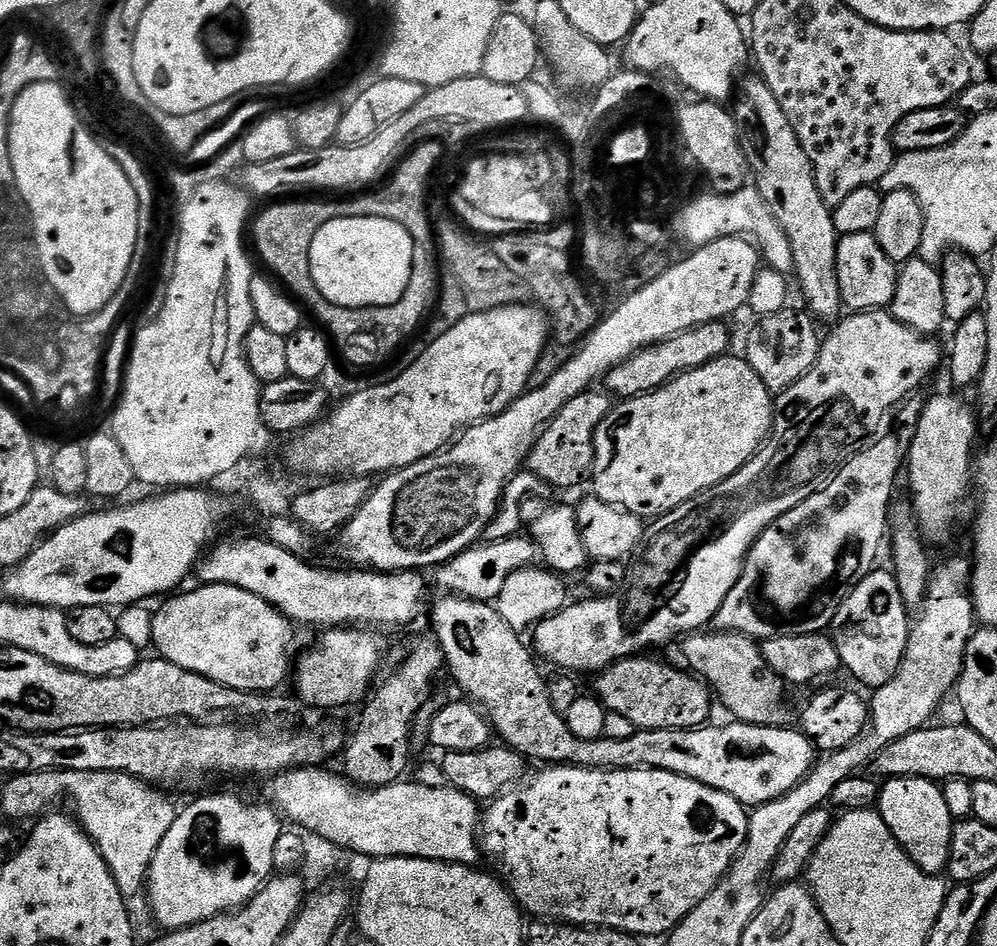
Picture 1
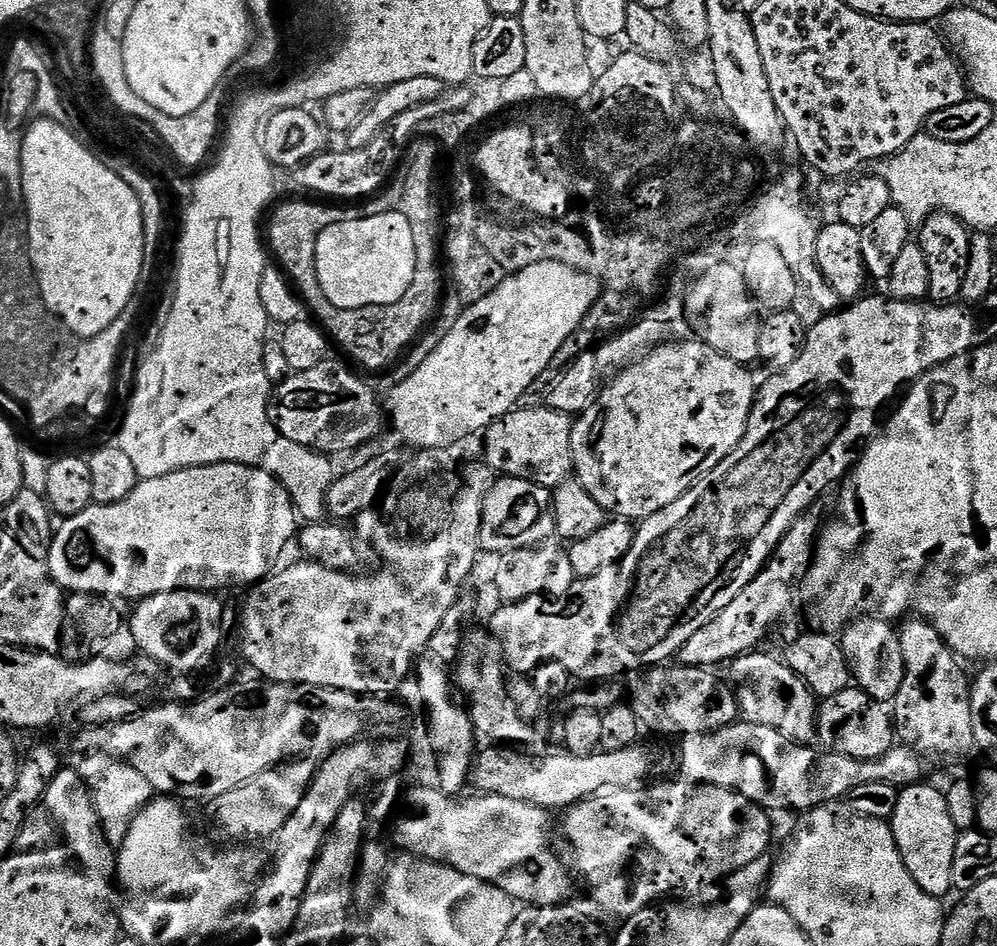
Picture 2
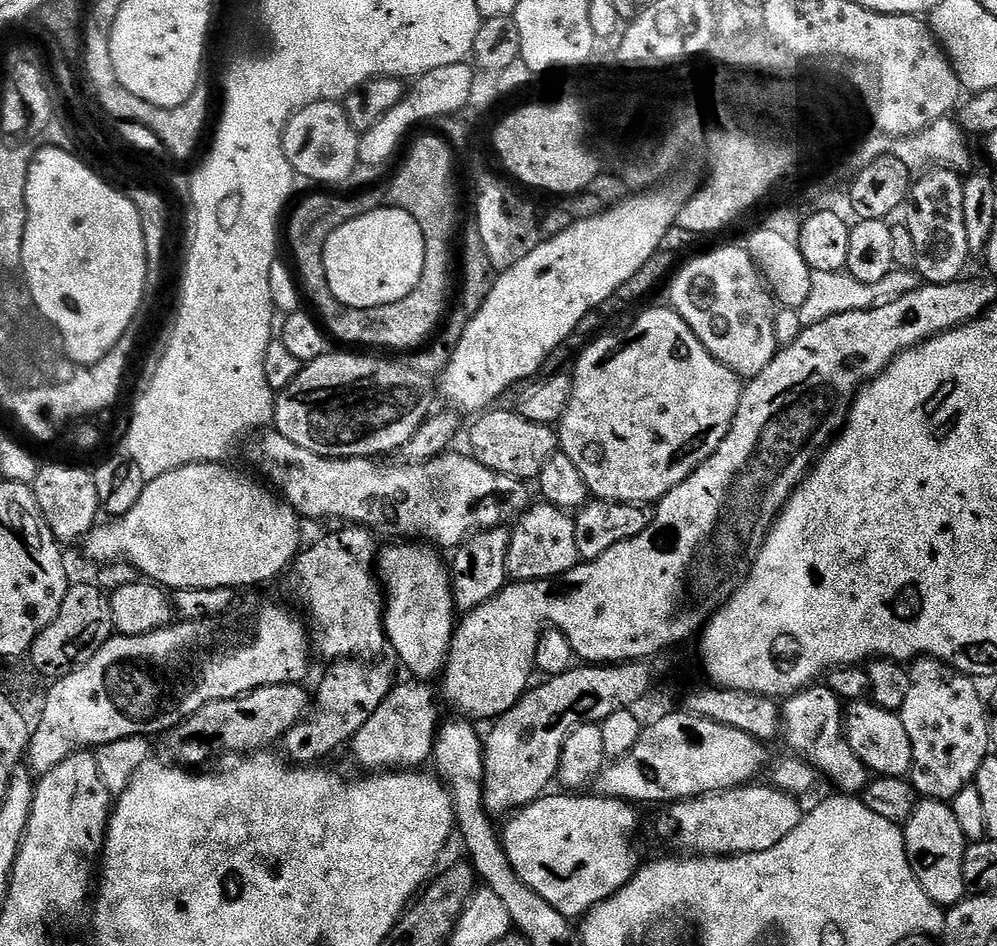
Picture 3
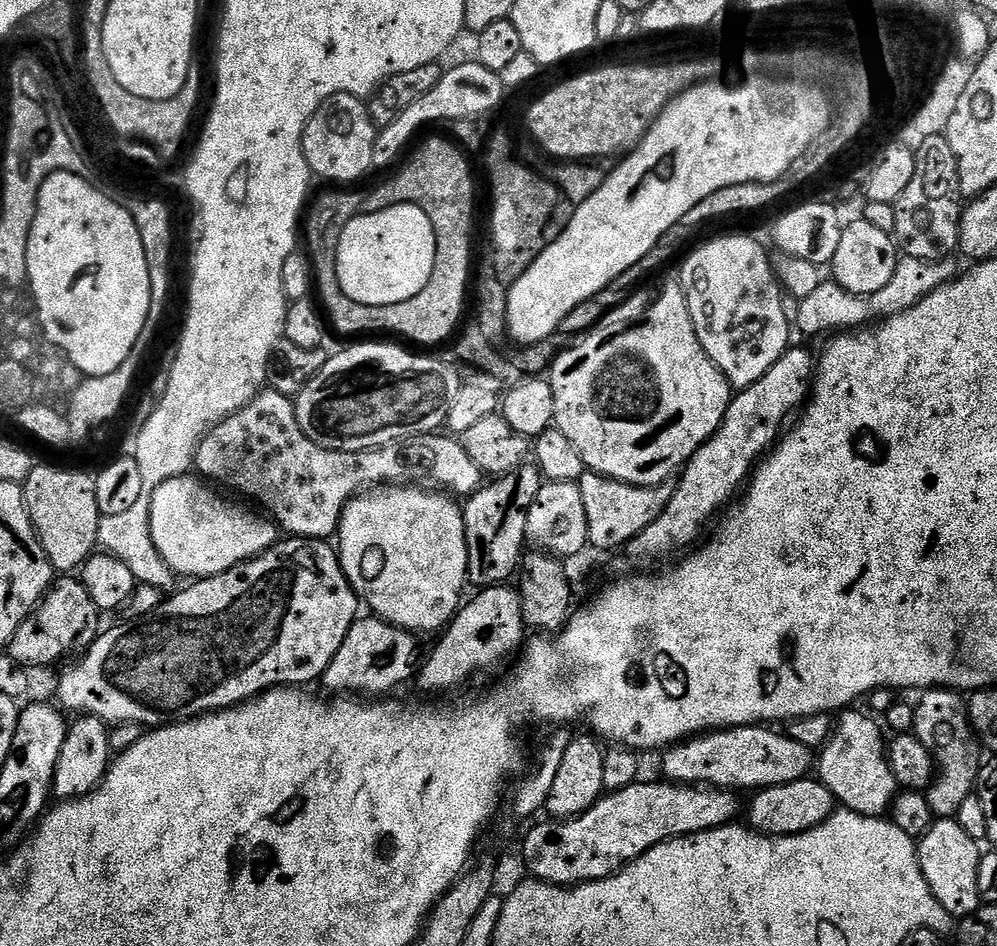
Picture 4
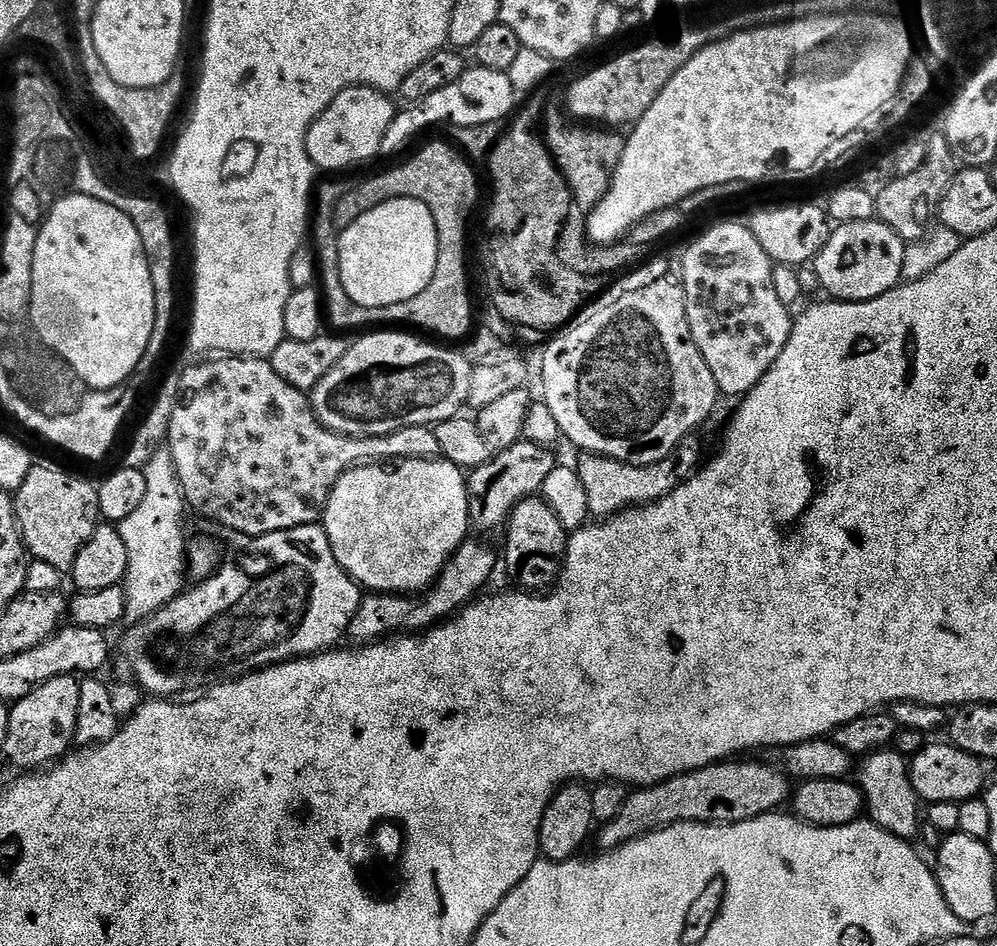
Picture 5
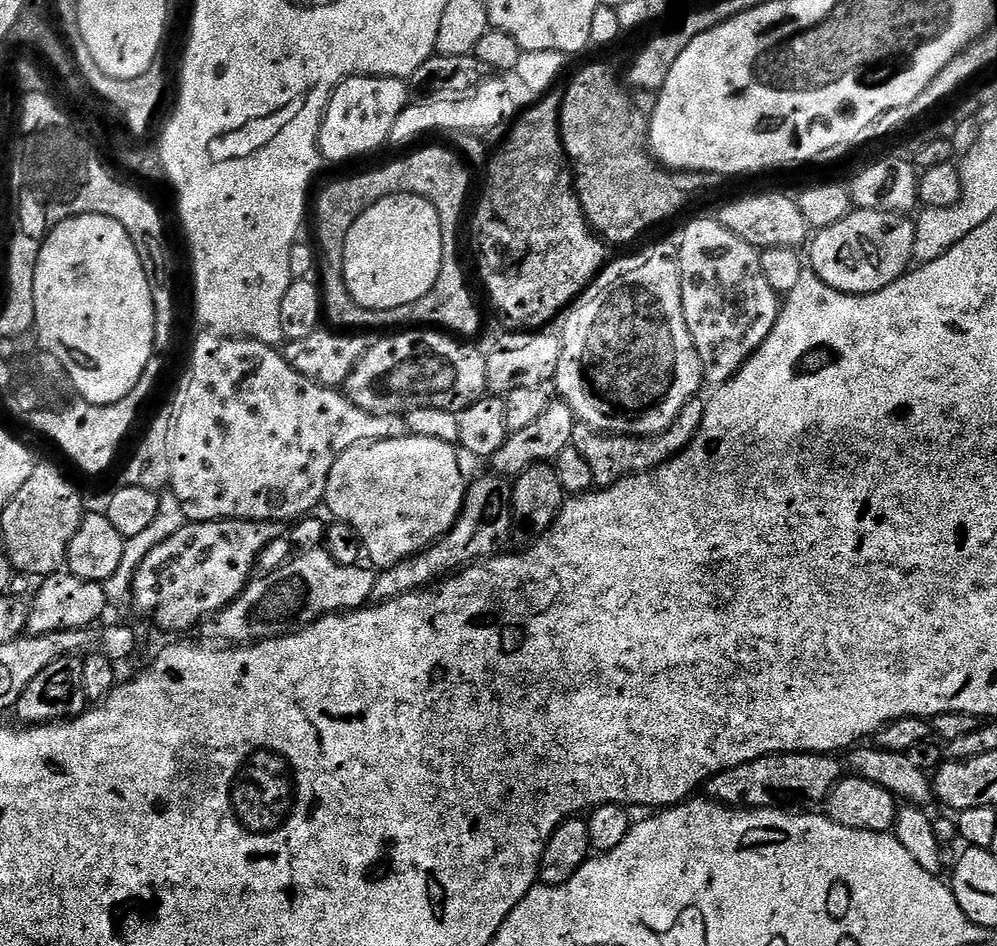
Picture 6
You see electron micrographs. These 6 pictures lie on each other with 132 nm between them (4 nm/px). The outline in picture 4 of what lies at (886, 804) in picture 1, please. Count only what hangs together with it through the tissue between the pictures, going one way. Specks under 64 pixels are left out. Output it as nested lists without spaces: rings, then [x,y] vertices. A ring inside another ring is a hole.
[[[937,819],[918,840],[920,869],[938,902],[954,918],[963,918],[977,912],[981,906],[978,890],[978,866],[981,845],[953,819]]]

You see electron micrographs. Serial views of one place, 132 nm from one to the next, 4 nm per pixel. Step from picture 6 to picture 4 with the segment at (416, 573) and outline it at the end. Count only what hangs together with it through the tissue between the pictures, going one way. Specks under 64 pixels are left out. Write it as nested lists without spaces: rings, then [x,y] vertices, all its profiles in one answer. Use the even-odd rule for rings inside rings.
[[[371,614],[358,618],[350,626],[346,634],[346,642],[338,646],[338,654],[334,654],[334,662],[326,669],[322,684],[332,694],[359,694],[364,698],[380,698],[392,694],[399,684],[415,677],[418,664],[416,655],[420,652],[420,644],[413,633],[405,628],[393,628],[391,624]]]

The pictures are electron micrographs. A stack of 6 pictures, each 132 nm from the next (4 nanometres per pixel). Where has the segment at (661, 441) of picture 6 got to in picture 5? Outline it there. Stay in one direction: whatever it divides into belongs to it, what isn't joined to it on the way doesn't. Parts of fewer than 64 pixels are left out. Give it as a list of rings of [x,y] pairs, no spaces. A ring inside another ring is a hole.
[[[693,434],[682,438],[682,442],[678,442],[678,446],[669,456],[650,466],[634,466],[593,452],[583,453],[579,457],[581,460],[575,461],[574,467],[578,478],[582,480],[583,489],[586,490],[589,517],[607,518],[623,512],[625,508],[652,504],[655,500],[666,498],[666,494],[670,494],[685,480],[689,480],[692,473],[701,467],[705,459],[704,444],[698,437],[699,435]]]

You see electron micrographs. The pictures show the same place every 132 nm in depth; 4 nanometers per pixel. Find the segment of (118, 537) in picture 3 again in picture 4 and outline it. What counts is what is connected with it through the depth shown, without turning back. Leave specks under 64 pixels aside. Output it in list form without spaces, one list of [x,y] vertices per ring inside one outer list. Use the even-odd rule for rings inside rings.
[[[189,474],[162,482],[162,486],[152,491],[147,501],[154,546],[177,577],[217,576],[261,556],[277,543],[278,529],[267,515],[255,516],[250,509],[231,504],[215,496],[211,490],[203,479]]]

